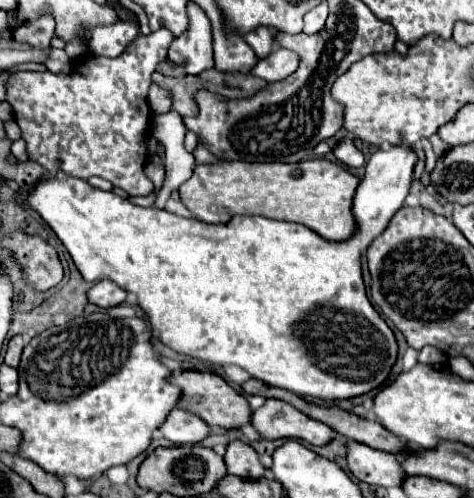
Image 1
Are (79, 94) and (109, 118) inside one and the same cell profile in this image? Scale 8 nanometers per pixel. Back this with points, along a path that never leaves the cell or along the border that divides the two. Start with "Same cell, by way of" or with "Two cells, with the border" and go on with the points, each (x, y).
Same cell, by way of (87, 96), (98, 106), (101, 121)

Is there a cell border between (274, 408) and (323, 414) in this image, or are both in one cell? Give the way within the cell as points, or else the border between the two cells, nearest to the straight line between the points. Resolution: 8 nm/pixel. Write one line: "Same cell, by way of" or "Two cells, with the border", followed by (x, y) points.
Two cells, with the border (275, 398), (285, 399), (296, 409), (302, 410), (308, 417), (325, 423), (335, 431), (335, 434)

